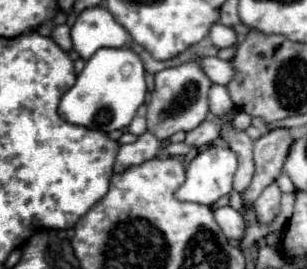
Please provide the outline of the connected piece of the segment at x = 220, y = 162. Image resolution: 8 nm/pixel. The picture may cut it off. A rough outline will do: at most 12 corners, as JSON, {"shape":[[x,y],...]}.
{"shape":[[209,146],[179,200],[211,206],[233,190],[237,154]]}

